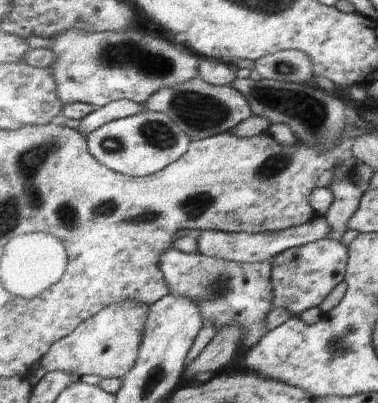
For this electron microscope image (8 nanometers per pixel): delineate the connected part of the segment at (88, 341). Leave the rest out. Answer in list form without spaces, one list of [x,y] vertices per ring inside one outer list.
[[[129,298],[104,307],[53,343],[40,359],[42,368],[46,372],[67,372],[74,377],[93,374],[101,378],[122,378],[137,361],[149,306]]]

